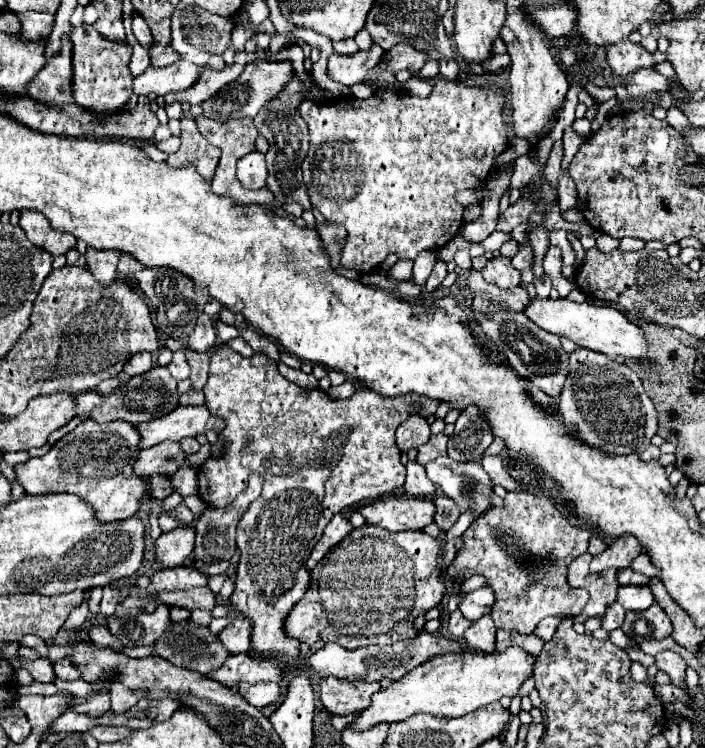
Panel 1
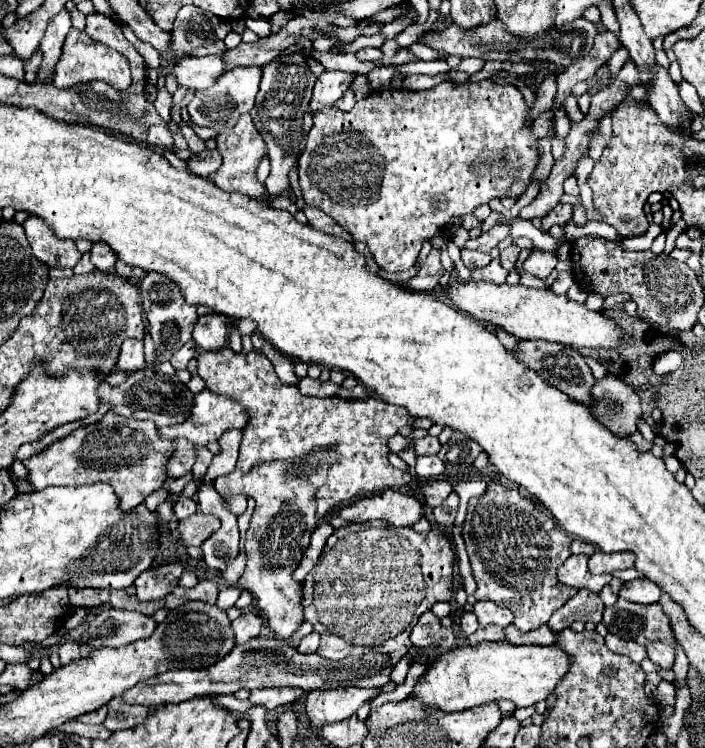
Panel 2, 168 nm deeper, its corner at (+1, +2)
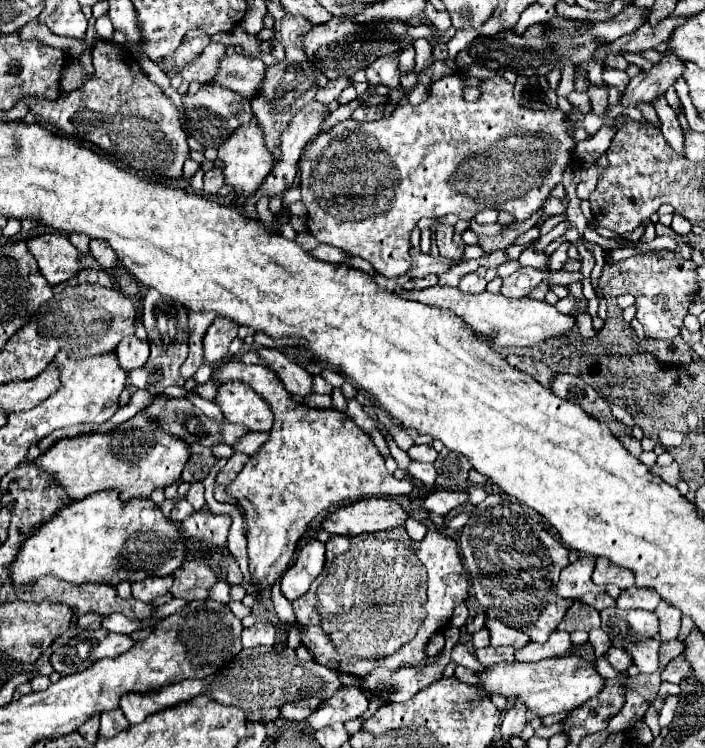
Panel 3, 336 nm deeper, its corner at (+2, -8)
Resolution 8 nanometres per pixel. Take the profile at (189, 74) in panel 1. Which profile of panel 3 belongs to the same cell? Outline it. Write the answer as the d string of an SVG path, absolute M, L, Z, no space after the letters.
M242 54L226 56L220 62L220 70L214 82L218 82L224 88L230 88L232 92L238 92L240 96L246 96L246 100L254 100L260 92L260 84L266 76L266 64L262 60L250 60Z

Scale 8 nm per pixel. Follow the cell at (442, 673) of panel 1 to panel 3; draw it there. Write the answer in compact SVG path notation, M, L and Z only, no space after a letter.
M562 656L562 658L546 658L534 664L526 662L510 662L510 664L494 664L486 672L480 672L480 686L488 690L488 694L504 694L506 698L520 698L528 706L534 716L548 716L558 712L572 712L586 700L598 696L604 688L604 678L598 674L596 666L580 656Z

